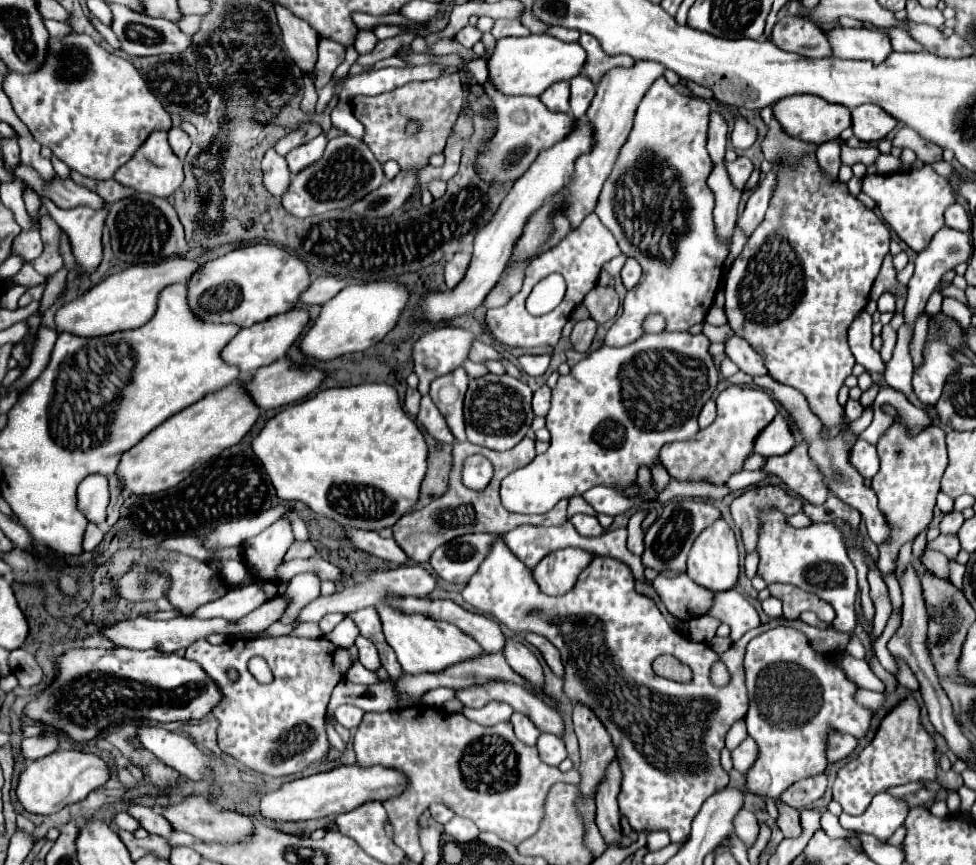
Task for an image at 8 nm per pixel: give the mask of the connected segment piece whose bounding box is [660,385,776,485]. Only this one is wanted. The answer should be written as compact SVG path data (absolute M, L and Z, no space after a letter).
M730 385L716 397L716 405L718 405L718 417L710 427L700 429L694 439L666 443L660 449L660 461L670 473L670 477L680 481L706 479L716 485L726 483L732 473L740 471L744 459L752 453L752 441L756 439L756 435L776 415L774 399L766 391L754 387Z

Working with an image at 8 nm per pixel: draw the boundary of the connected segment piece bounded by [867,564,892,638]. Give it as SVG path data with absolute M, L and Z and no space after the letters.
M875 564L869 566L867 580L870 586L870 597L875 607L873 632L875 637L878 638L883 632L890 617L892 604L888 588Z

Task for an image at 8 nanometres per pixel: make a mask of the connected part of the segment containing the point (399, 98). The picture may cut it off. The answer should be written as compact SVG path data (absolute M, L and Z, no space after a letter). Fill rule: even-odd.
M452 73L442 79L434 81L414 81L406 83L394 91L376 95L376 97L364 97L358 95L352 99L354 117L366 127L364 143L370 147L378 163L396 161L402 171L410 169L422 169L428 165L428 159L434 153L442 153L446 139L460 115L464 101L464 91L460 85L458 73ZM410 119L416 119L422 123L420 131L416 135L406 135L404 127Z

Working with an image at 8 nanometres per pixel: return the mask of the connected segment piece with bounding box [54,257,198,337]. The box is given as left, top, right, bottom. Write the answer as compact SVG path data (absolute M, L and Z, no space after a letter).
M172 257L162 261L160 265L132 265L122 273L114 273L102 283L94 285L78 299L62 305L54 317L56 331L58 333L66 331L78 337L98 337L98 335L110 335L116 331L138 329L152 319L156 311L158 293L170 283L186 281L194 271L198 271L198 263L184 257Z

